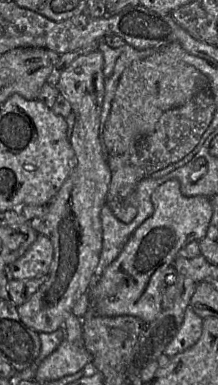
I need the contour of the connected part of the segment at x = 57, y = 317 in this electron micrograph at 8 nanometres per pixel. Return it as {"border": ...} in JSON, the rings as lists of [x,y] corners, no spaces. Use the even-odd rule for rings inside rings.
{"border":[[[98,49],[81,55],[62,71],[57,84],[60,93],[70,102],[72,112],[75,115],[75,123],[70,136],[73,149],[73,168],[62,187],[46,205],[46,213],[33,218],[29,223],[38,234],[43,234],[51,240],[54,247],[54,258],[46,281],[26,302],[17,306],[17,312],[23,323],[38,333],[51,333],[63,329],[64,321],[72,313],[77,300],[94,286],[94,280],[97,279],[95,268],[99,263],[103,237],[100,215],[103,206],[106,205],[106,196],[111,182],[111,171],[107,161],[108,154],[104,152],[99,138],[106,79],[103,66],[103,54]]]}

